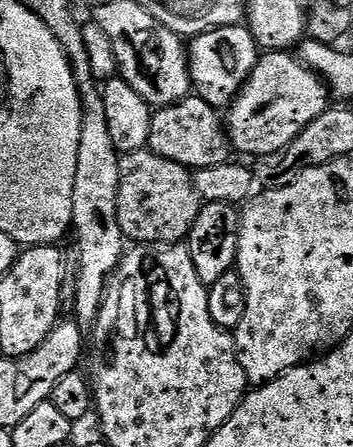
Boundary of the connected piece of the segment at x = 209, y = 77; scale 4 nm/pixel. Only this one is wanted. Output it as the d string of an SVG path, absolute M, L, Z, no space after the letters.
M247 26L219 27L204 31L191 40L187 48L188 75L192 78L192 91L211 107L224 109L240 94L244 82L256 68L258 48Z

